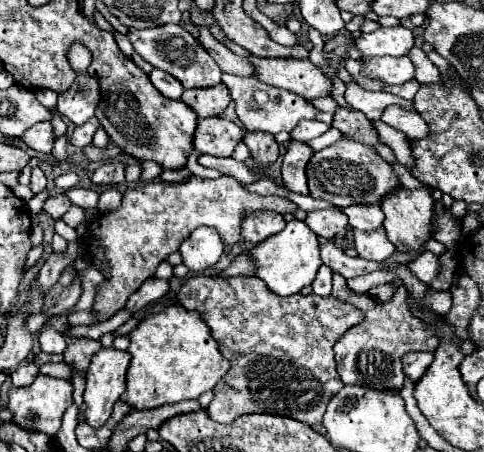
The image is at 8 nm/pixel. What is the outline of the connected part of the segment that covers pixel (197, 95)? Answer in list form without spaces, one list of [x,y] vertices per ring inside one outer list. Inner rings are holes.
[[[217,84],[213,88],[185,90],[181,100],[189,108],[193,108],[199,118],[205,118],[205,116],[221,116],[221,112],[225,112],[225,108],[229,106],[231,96],[225,84]]]

